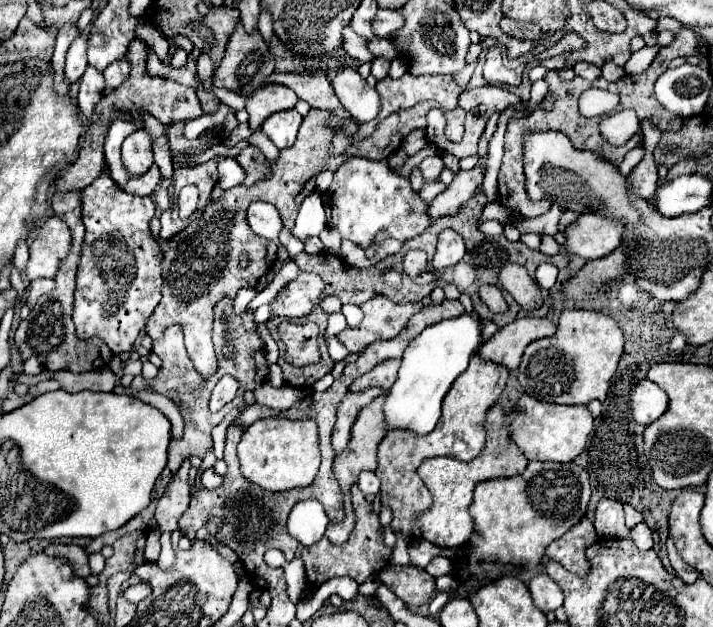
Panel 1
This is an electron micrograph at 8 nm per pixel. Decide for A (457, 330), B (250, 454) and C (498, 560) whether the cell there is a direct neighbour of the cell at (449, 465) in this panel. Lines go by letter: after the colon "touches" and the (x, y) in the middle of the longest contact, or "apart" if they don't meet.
A: apart
B: apart
C: touches (473, 495)

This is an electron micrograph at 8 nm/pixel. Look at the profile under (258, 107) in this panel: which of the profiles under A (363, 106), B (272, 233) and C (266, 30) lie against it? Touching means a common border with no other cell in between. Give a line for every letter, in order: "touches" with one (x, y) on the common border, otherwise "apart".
A: apart
B: apart
C: apart

